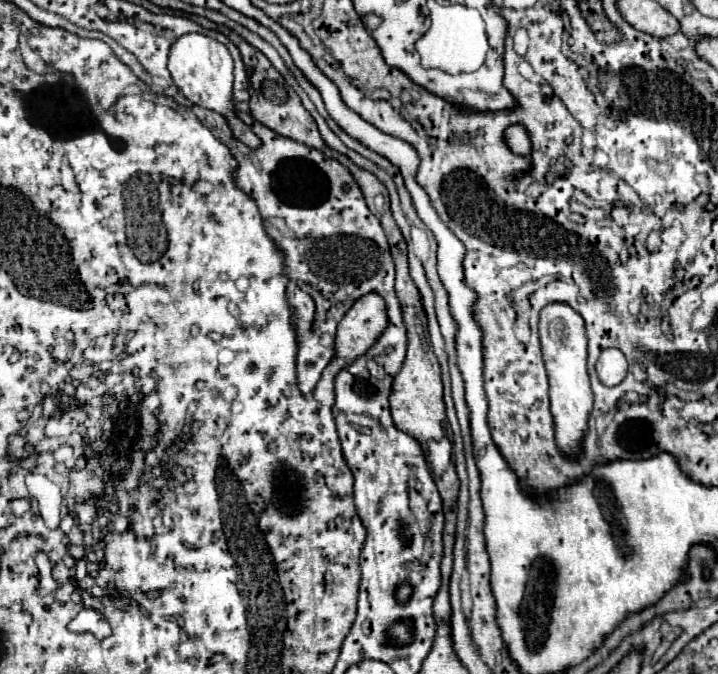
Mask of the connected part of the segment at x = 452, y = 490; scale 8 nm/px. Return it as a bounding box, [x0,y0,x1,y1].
[438,466,458,514]

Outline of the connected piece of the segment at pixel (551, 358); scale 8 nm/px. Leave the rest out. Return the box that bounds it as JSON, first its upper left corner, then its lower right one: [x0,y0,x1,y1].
[540,304,592,456]

